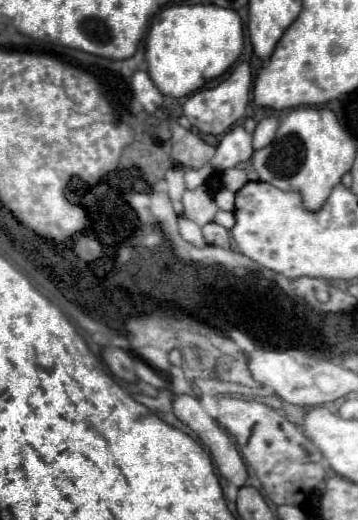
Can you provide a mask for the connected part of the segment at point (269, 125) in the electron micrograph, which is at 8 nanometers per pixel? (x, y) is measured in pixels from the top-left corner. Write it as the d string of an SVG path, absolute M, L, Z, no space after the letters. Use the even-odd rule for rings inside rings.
M267 118L261 120L253 132L253 148L259 150L263 146L267 146L267 142L271 142L271 138L275 138L275 130L277 130L277 120L275 118Z

